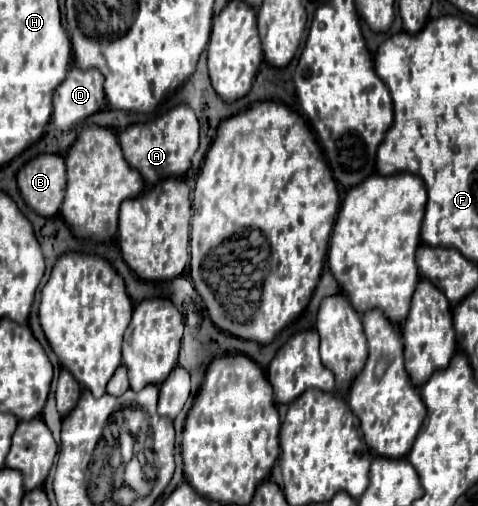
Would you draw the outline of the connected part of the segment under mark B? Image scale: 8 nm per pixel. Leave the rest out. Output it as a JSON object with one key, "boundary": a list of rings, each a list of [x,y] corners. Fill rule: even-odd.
{"boundary":[[[40,154],[18,172],[18,188],[24,202],[40,216],[50,218],[64,198],[64,160],[56,154]]]}

